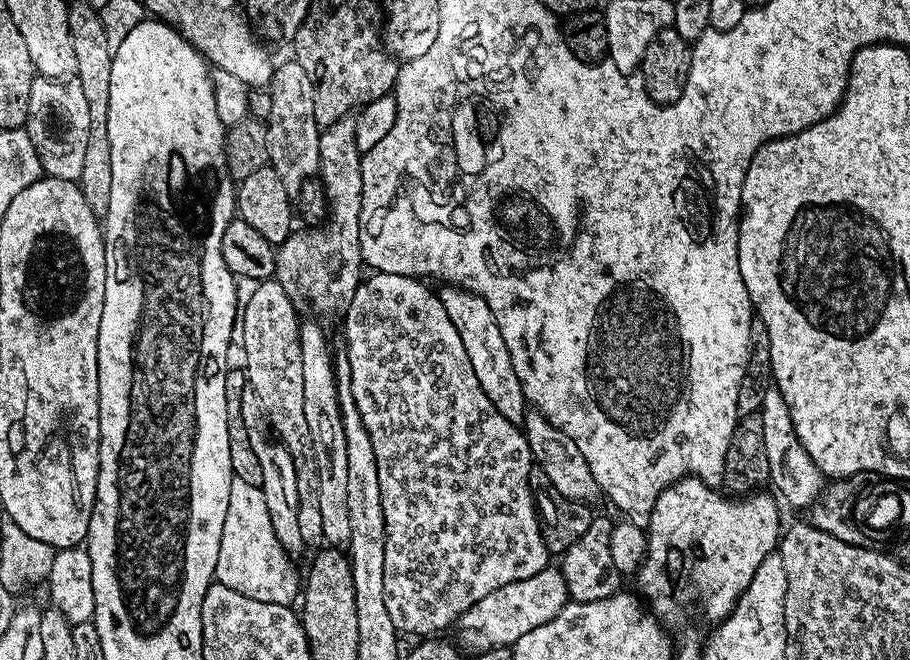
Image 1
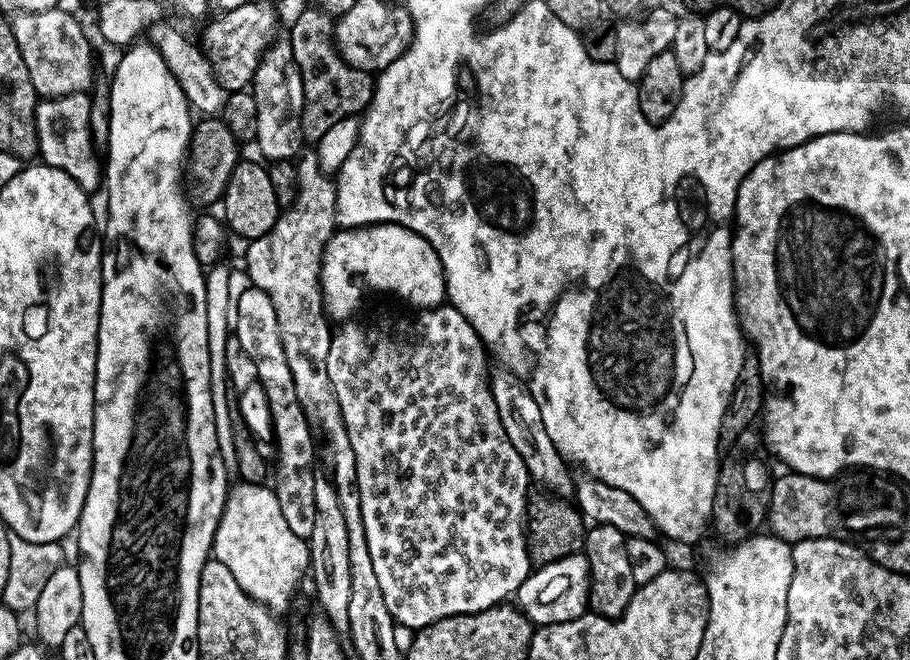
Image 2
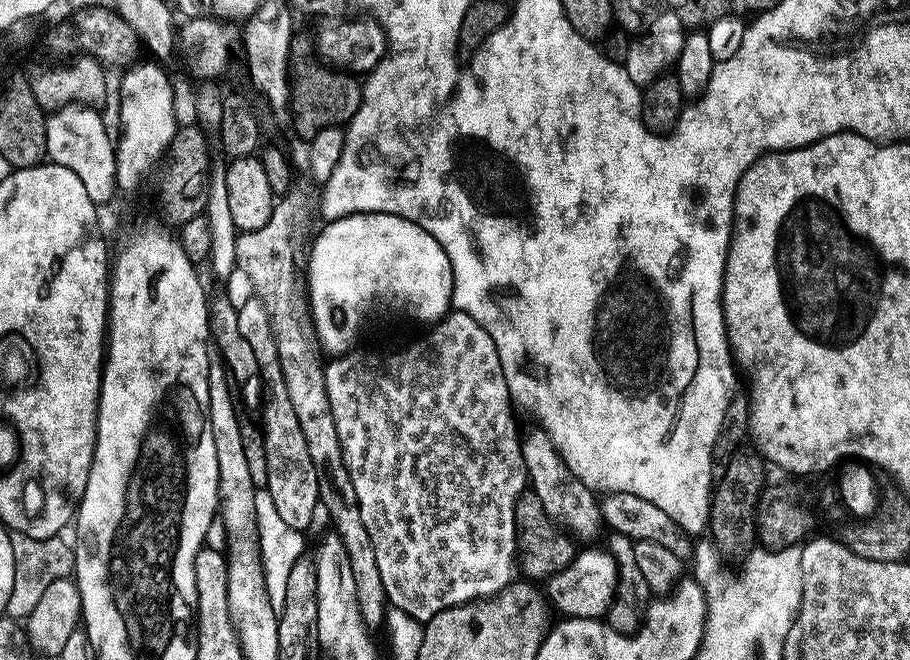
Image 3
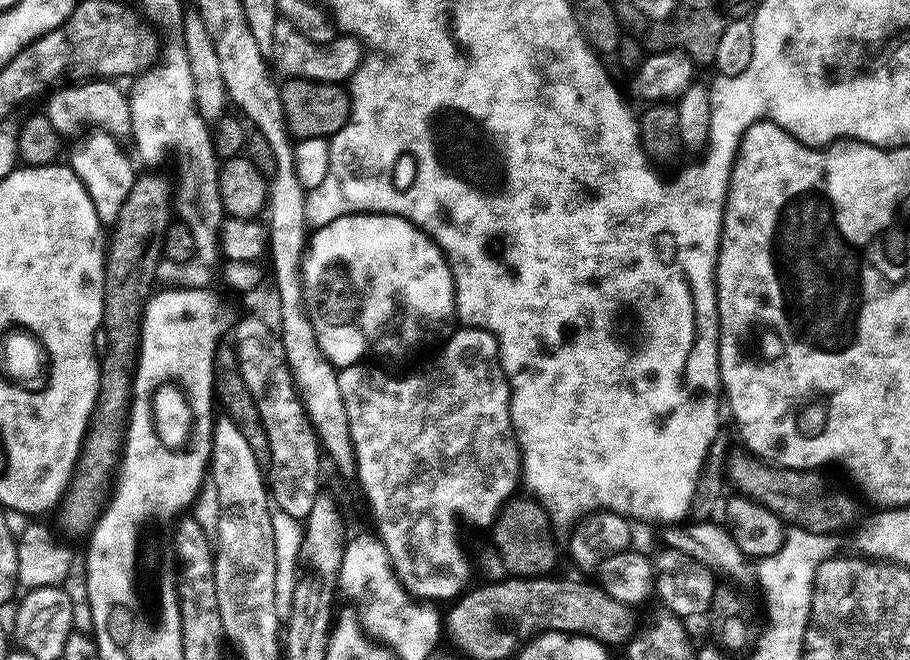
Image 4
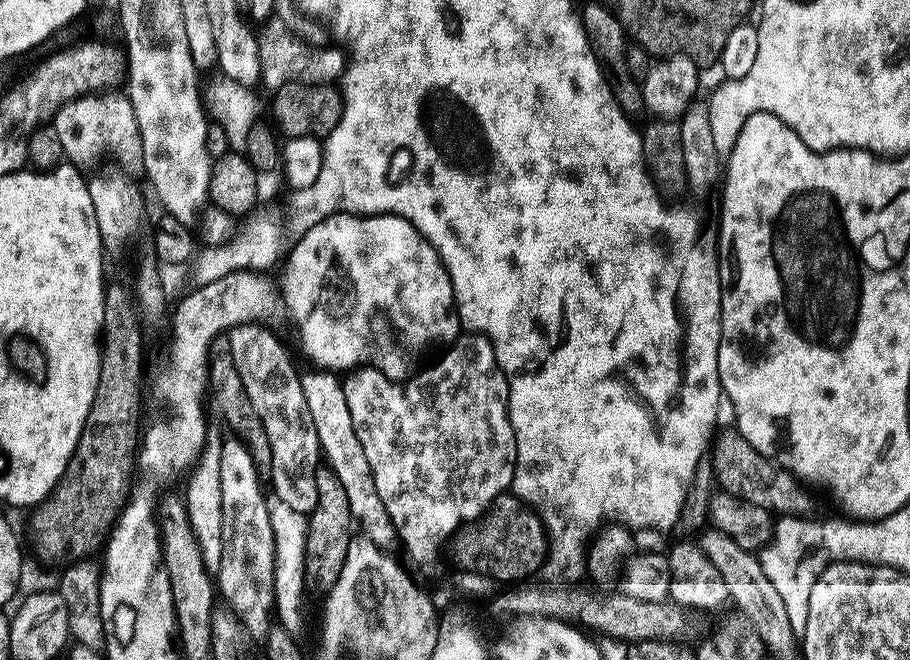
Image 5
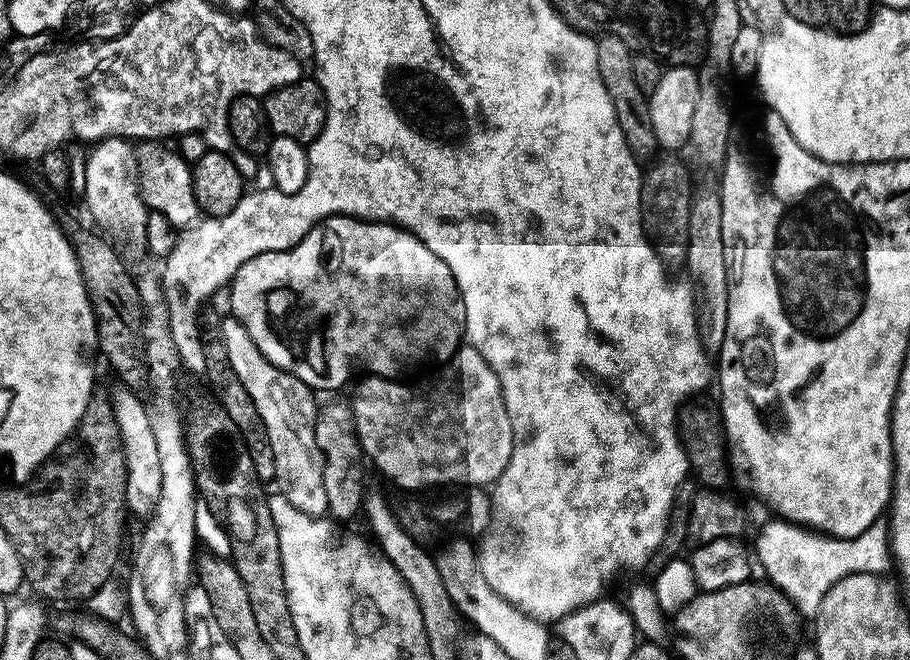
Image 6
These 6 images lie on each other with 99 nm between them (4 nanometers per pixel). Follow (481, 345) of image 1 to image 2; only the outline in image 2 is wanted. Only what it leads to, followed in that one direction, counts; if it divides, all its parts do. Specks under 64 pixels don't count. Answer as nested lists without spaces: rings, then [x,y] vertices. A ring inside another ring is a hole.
[[[500,368],[497,371],[493,371],[489,379],[492,397],[495,400],[495,406],[498,407],[499,417],[502,418],[506,436],[510,438],[514,450],[518,451],[523,462],[526,463],[529,479],[535,485],[540,484],[544,487],[541,489],[558,498],[573,497],[575,495],[573,475],[568,474],[567,461],[554,446],[550,434],[546,431],[546,426],[543,425],[542,412],[537,402],[529,394],[525,385],[508,370]]]

